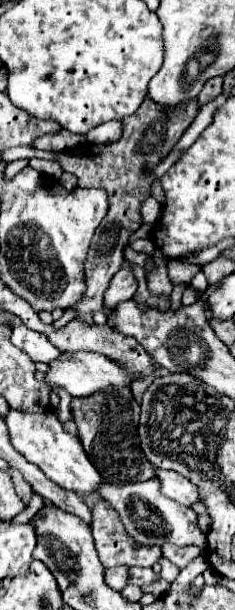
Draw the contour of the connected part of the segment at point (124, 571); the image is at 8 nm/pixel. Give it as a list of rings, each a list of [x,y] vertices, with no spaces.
[[[114,566],[114,568],[108,568],[104,574],[106,574],[106,584],[114,590],[122,590],[126,584],[128,584],[128,572],[130,568],[128,566]]]

